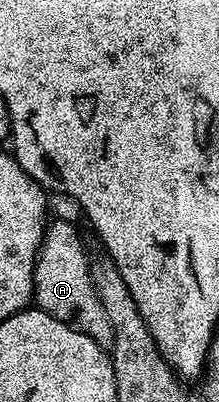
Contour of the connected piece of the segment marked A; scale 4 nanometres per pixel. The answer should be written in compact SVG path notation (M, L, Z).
M53 218L44 228L44 244L40 247L40 255L36 258L36 290L34 292L34 303L37 308L50 317L58 317L66 325L74 330L86 333L100 347L111 348L116 334L110 329L110 317L106 317L106 309L102 309L102 301L98 301L98 293L94 289L94 281L90 281L90 251L84 248L84 239L80 231L72 223L64 219Z

